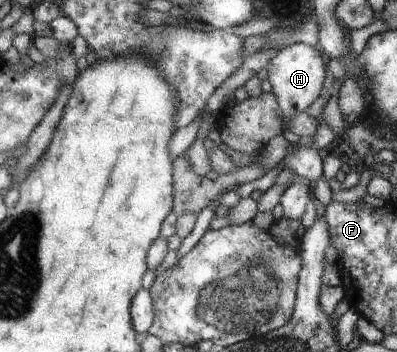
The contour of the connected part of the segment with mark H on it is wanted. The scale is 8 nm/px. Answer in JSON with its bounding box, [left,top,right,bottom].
[269,43,325,119]

